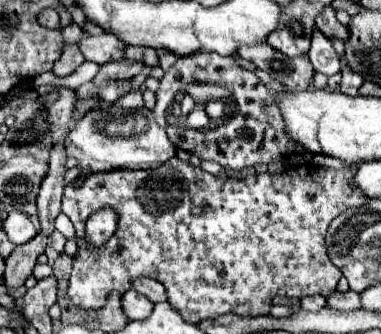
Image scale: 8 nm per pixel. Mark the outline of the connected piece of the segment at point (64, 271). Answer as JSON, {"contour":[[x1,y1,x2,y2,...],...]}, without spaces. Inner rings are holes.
{"contour":[[62,253,62,255,56,259,56,263,54,263,54,277,56,277,58,283,60,283,60,287,58,287,58,289,60,289,60,297,66,297,66,283,68,283,68,277,70,277,72,261,74,261,74,257]]}

